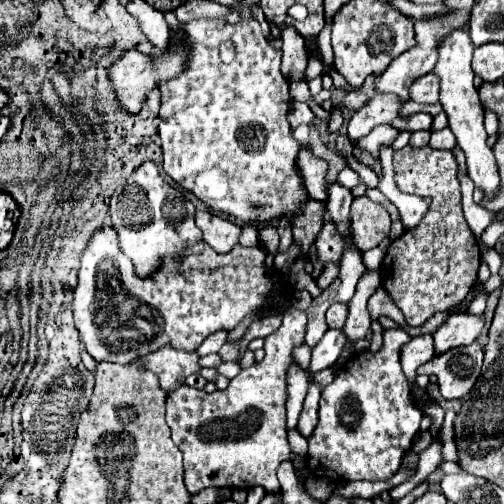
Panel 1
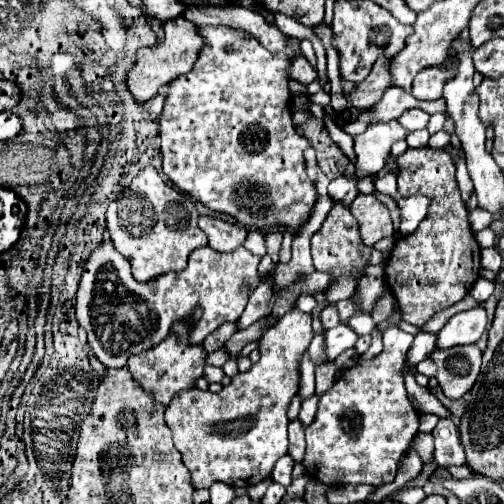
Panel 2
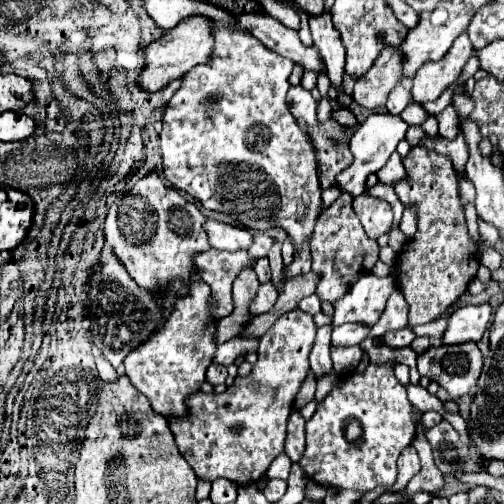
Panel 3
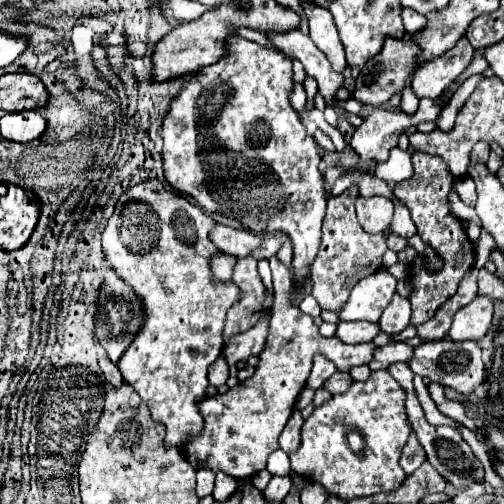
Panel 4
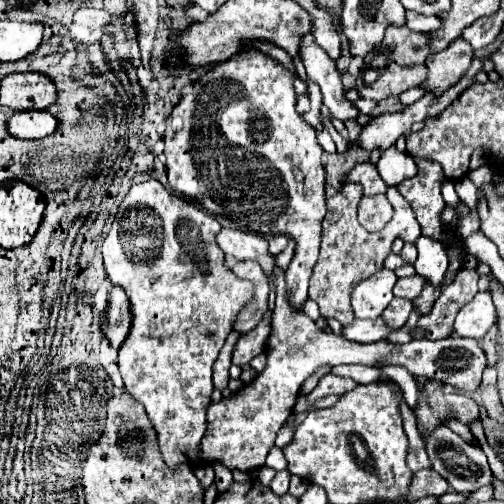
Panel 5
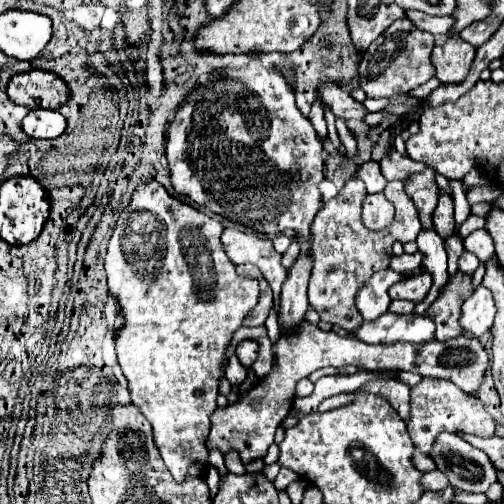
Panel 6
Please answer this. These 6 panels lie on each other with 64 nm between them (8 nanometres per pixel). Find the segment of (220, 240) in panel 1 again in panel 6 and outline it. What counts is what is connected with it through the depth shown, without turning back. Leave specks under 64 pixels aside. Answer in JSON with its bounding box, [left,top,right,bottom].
[220,228,286,311]

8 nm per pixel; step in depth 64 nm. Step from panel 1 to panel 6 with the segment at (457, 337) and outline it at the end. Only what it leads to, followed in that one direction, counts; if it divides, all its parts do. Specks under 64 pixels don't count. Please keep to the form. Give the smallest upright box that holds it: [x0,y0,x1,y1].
[460,286,496,338]

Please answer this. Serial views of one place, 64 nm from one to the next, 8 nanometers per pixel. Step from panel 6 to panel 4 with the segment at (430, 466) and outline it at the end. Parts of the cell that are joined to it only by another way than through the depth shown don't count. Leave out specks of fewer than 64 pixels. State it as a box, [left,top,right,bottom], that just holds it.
[400,432,426,476]

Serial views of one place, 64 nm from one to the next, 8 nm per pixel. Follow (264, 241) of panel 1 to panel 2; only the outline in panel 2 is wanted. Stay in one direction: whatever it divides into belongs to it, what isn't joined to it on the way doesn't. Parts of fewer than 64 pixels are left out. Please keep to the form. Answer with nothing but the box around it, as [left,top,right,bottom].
[264,230,282,264]

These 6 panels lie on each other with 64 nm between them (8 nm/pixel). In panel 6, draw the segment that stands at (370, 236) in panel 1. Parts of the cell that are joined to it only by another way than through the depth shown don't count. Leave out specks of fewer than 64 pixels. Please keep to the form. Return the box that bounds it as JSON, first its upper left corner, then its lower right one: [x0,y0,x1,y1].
[362,194,394,230]

